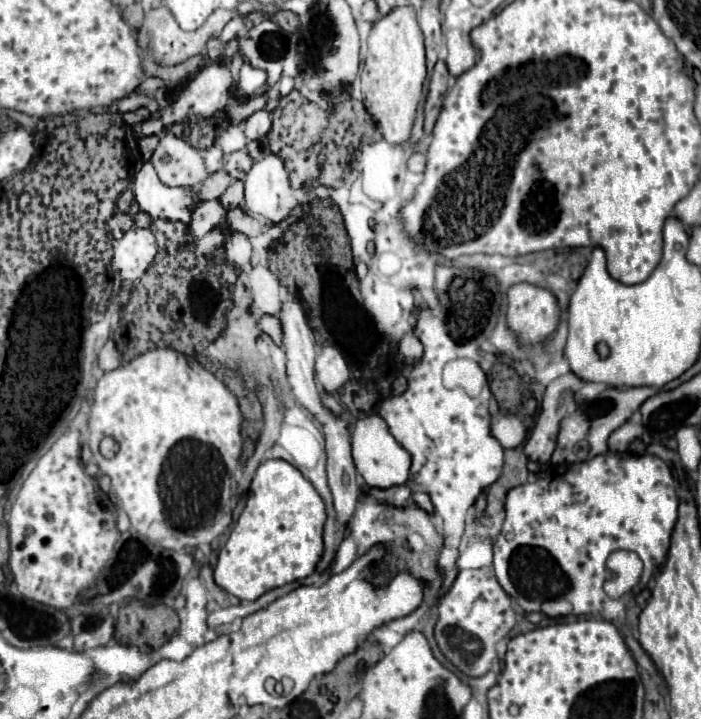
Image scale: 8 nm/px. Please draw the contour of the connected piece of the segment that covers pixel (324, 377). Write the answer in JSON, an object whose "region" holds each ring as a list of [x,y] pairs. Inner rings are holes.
{"region":[[[337,346],[321,348],[321,352],[317,356],[315,370],[317,370],[317,378],[319,378],[321,386],[329,394],[337,394],[341,390],[341,386],[351,378],[349,364]]]}

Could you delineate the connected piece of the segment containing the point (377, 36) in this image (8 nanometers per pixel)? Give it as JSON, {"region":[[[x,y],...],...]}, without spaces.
{"region":[[[395,6],[389,14],[373,22],[361,68],[363,104],[377,120],[377,126],[387,142],[403,144],[409,140],[425,76],[425,48],[423,32],[417,22],[417,10],[413,6]]]}

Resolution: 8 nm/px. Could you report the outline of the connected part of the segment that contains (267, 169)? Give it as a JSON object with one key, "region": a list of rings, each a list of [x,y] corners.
{"region":[[[267,154],[251,166],[245,176],[247,212],[257,212],[273,222],[281,222],[299,206],[289,184],[289,174],[277,154]]]}

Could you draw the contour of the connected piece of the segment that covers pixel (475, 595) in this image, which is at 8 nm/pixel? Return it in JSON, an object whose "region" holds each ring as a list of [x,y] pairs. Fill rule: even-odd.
{"region":[[[461,570],[449,592],[439,600],[437,610],[439,622],[435,626],[435,638],[443,654],[467,676],[483,676],[489,672],[497,656],[497,642],[515,624],[511,598],[493,578],[491,570]]]}

